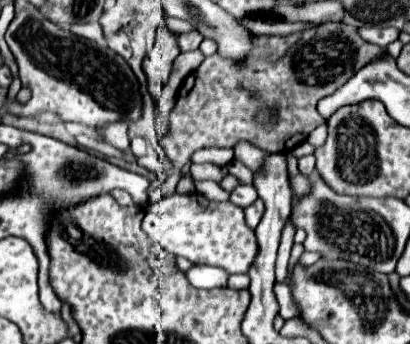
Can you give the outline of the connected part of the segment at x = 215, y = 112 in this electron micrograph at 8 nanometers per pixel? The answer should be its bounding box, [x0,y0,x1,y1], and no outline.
[160,22,382,196]

